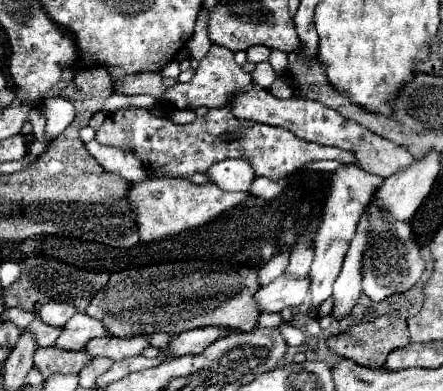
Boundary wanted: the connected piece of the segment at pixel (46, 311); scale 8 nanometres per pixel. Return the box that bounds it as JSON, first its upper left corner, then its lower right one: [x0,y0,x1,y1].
[38,303,78,327]

